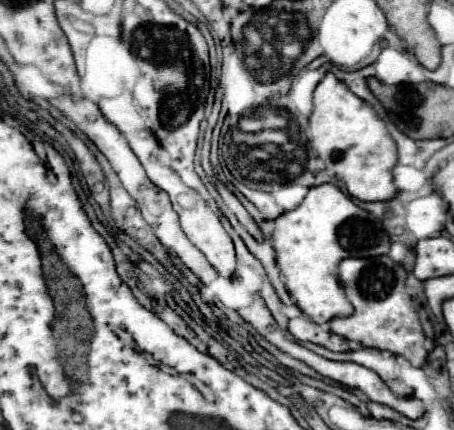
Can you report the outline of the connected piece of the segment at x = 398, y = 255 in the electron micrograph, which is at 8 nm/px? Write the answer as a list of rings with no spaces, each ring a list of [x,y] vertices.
[[[392,243],[392,249],[390,249],[388,255],[390,255],[396,263],[400,263],[400,265],[410,267],[410,263],[412,263],[412,249],[406,247],[404,243]]]

